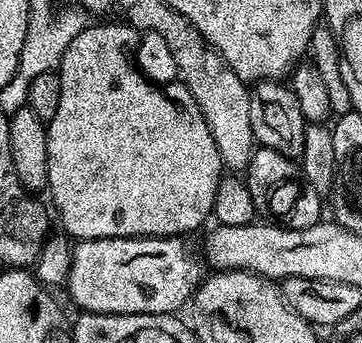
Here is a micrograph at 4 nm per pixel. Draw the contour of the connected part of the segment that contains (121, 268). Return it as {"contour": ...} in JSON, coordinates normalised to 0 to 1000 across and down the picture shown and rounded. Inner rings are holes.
{"contour":[[[262,691],[246,703],[221,697],[207,706],[204,723],[196,729],[199,776],[188,784],[188,816],[182,822],[182,845],[199,863],[199,878],[213,889],[213,904],[238,913],[470,913],[483,915],[486,901],[497,901],[522,886],[530,875],[533,854],[552,840],[558,810],[566,805],[566,776],[558,770],[550,746],[530,749],[530,726],[517,714],[517,700],[483,691]]]}

